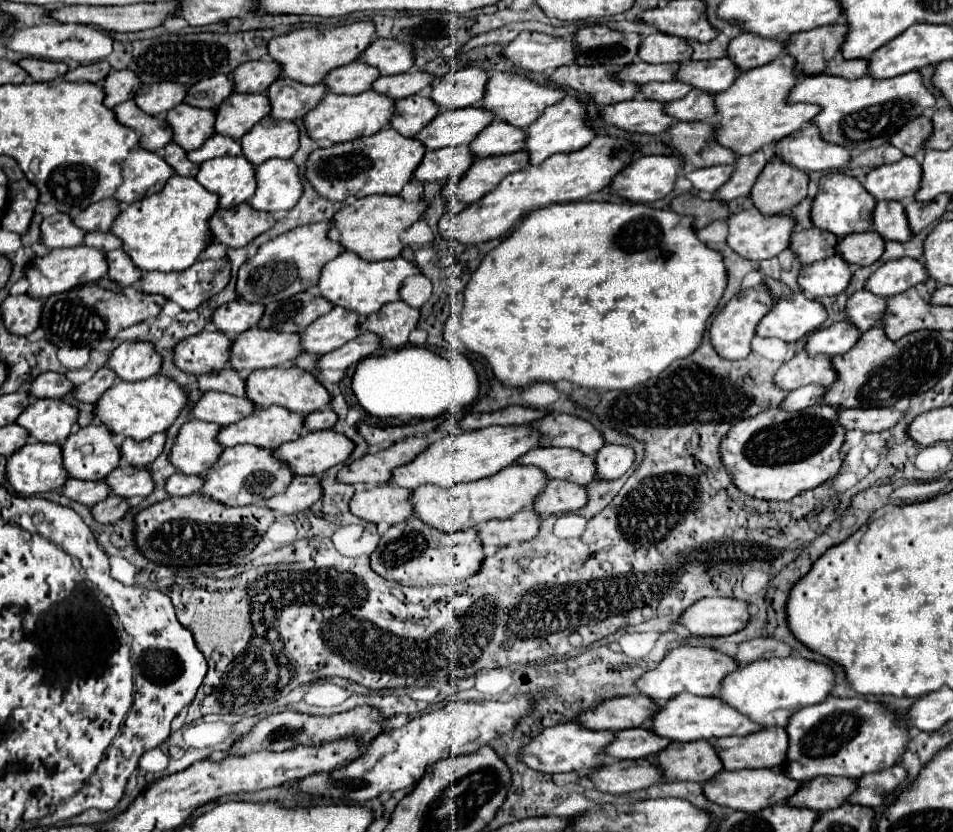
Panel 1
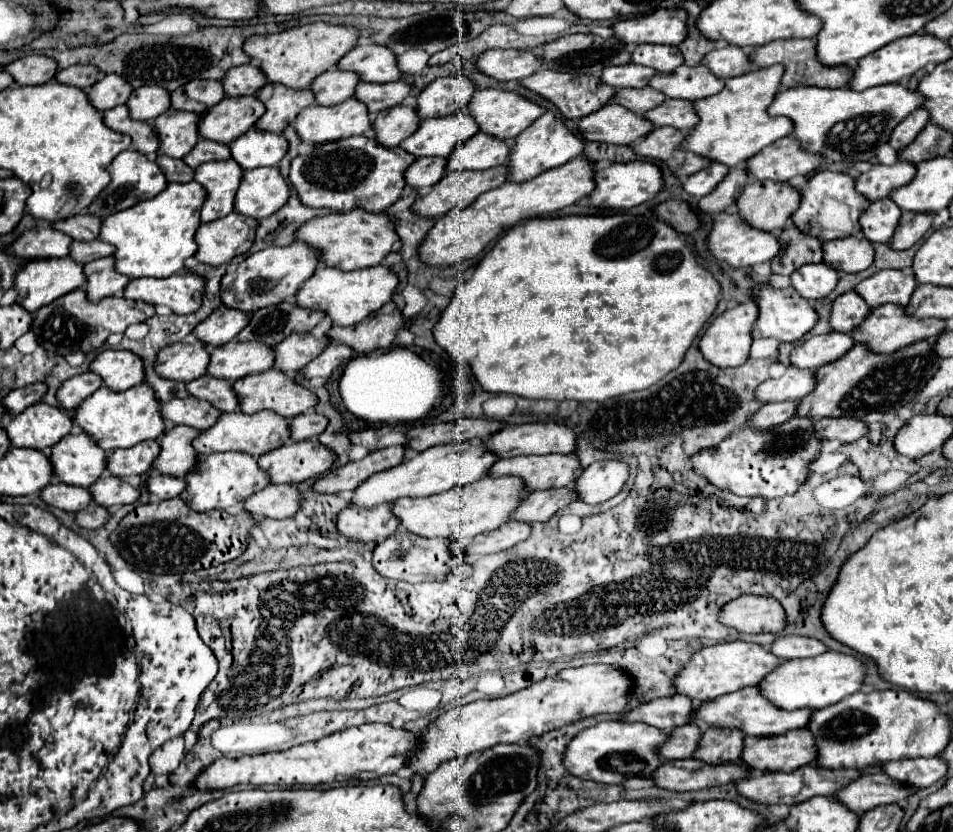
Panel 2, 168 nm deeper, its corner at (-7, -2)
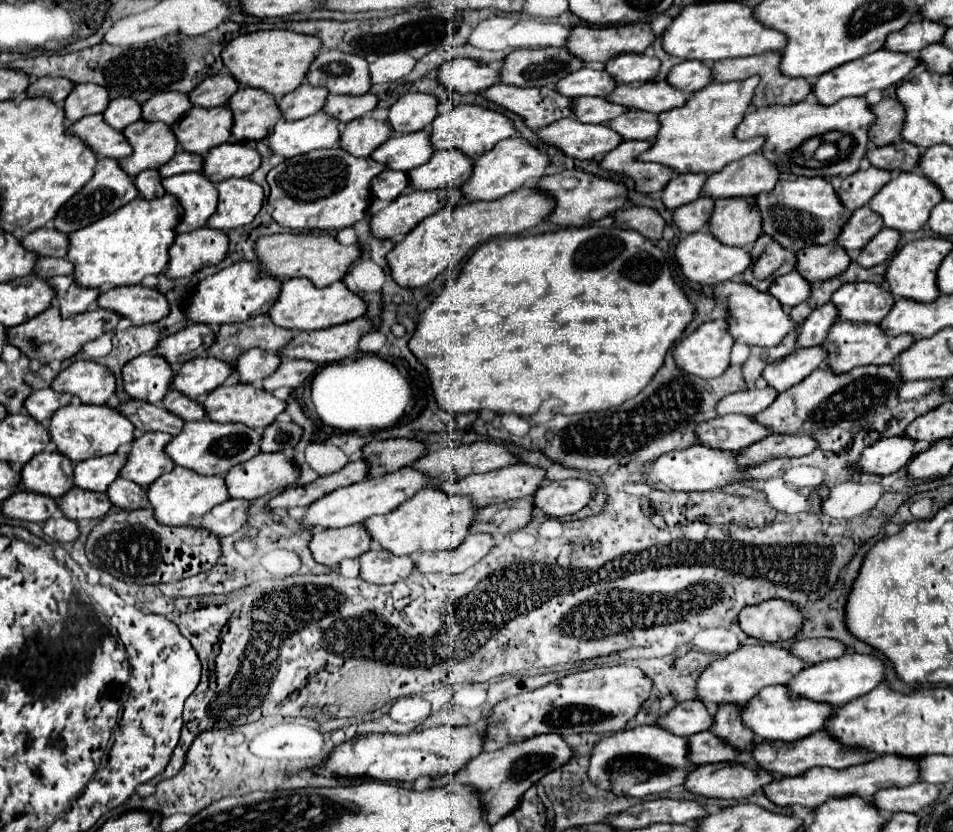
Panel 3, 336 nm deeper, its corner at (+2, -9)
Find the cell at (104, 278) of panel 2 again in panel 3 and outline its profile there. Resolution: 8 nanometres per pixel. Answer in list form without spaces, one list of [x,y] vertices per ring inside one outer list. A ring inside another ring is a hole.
[[[53,276],[49,278],[49,284],[55,290],[57,306],[65,318],[85,312],[99,296],[99,290],[95,288],[77,288],[71,276]]]

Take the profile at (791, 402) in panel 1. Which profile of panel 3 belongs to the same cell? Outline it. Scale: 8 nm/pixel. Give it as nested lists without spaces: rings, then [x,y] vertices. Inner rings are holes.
[[[743,414],[717,416],[713,420],[705,420],[697,426],[697,444],[737,452],[761,438],[765,438],[769,430],[757,424],[753,418]]]

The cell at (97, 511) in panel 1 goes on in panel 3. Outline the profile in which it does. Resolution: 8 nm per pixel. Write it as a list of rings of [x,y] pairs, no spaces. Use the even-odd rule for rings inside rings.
[[[53,516],[49,520],[43,522],[43,532],[59,542],[59,544],[65,544],[65,542],[73,542],[77,536],[79,536],[79,528],[73,520],[65,518],[65,516]]]

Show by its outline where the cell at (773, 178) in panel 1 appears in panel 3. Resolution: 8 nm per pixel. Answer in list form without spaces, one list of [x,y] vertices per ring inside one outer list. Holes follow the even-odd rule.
[[[755,198],[715,200],[707,228],[725,246],[753,246],[761,234],[761,216]]]

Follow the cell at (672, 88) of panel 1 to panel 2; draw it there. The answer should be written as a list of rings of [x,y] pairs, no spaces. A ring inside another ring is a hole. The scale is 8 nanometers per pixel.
[[[642,87],[642,89],[622,89],[622,91],[616,93],[616,97],[612,101],[614,103],[620,103],[620,105],[628,107],[630,111],[642,115],[642,113],[654,109],[656,105],[660,105],[666,99],[656,89]]]

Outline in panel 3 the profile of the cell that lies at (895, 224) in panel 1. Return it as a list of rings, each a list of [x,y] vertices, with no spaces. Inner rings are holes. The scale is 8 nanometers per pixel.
[[[863,206],[855,210],[849,220],[845,222],[845,228],[841,228],[841,236],[837,236],[835,244],[849,250],[861,250],[873,234],[877,234],[883,228],[883,220],[871,212],[869,206]]]

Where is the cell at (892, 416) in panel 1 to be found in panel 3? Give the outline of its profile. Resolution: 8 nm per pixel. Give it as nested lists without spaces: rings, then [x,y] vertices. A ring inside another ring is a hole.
[[[769,434],[765,440],[759,440],[743,450],[737,452],[737,462],[745,466],[757,466],[773,458],[795,458],[811,454],[817,448],[817,442],[803,434],[803,436],[789,436],[789,434]]]

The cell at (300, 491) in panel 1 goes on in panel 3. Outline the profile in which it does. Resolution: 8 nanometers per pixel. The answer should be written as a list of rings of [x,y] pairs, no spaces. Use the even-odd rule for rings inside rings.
[[[225,500],[223,504],[217,504],[211,512],[207,512],[199,524],[195,522],[195,528],[201,528],[205,532],[211,532],[215,536],[229,536],[237,532],[239,528],[247,526],[247,506],[245,500]]]

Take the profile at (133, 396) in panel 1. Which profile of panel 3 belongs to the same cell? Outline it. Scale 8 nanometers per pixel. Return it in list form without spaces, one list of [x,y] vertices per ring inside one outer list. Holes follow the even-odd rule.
[[[67,404],[59,408],[49,420],[49,436],[55,444],[55,450],[67,456],[71,462],[83,462],[87,458],[115,454],[119,446],[133,442],[135,426],[119,414],[115,408],[109,406],[95,406],[95,404]]]

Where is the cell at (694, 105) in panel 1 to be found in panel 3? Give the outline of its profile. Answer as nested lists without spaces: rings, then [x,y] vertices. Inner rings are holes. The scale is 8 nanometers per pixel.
[[[629,110],[627,114],[617,116],[613,122],[609,122],[613,130],[623,140],[647,140],[651,142],[659,130],[657,114],[641,112],[641,110]]]

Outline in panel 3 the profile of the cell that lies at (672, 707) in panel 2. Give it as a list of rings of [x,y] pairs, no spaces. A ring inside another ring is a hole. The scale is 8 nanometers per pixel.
[[[701,700],[681,702],[673,712],[665,714],[659,720],[659,726],[671,730],[677,736],[693,736],[697,732],[709,730],[713,726],[713,716],[707,712],[707,706]]]

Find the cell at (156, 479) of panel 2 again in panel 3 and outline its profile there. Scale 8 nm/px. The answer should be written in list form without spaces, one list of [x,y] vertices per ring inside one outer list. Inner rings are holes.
[[[117,478],[109,488],[107,488],[107,498],[113,506],[121,508],[121,510],[137,510],[137,508],[145,508],[149,506],[149,500],[143,492],[145,488],[131,484],[131,480],[125,478]]]

